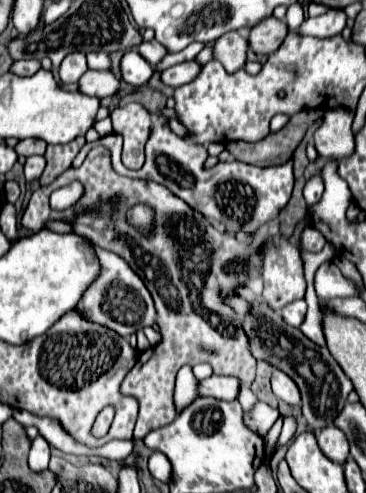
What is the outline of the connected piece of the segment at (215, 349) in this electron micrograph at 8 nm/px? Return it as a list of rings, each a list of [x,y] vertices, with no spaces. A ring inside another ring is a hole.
[[[80,136],[68,144],[48,146],[48,164],[40,178],[40,184],[48,184],[52,182],[52,178],[56,178],[58,174],[60,176],[52,184],[40,186],[32,192],[32,198],[22,216],[22,226],[38,232],[48,220],[68,220],[80,236],[86,236],[104,250],[120,254],[150,290],[156,306],[156,324],[160,328],[162,342],[138,356],[136,366],[126,374],[120,386],[122,396],[132,396],[138,400],[134,438],[144,438],[150,430],[166,426],[166,422],[172,422],[176,418],[178,412],[172,402],[174,380],[182,364],[194,366],[198,362],[208,362],[214,374],[236,376],[246,384],[254,380],[256,360],[248,352],[248,340],[244,338],[244,330],[240,330],[240,318],[230,306],[222,302],[220,290],[232,290],[234,286],[242,284],[240,276],[244,270],[242,266],[246,266],[244,260],[252,258],[252,254],[258,254],[258,248],[240,242],[232,234],[216,232],[204,216],[196,214],[166,186],[116,174],[110,164],[110,152],[104,146],[92,148],[80,168],[70,168],[84,142],[84,136]],[[72,180],[80,180],[84,184],[84,196],[68,210],[52,210],[48,198],[54,186],[66,186]],[[138,202],[150,204],[156,210],[156,234],[152,238],[144,238],[124,218],[126,210]]]

